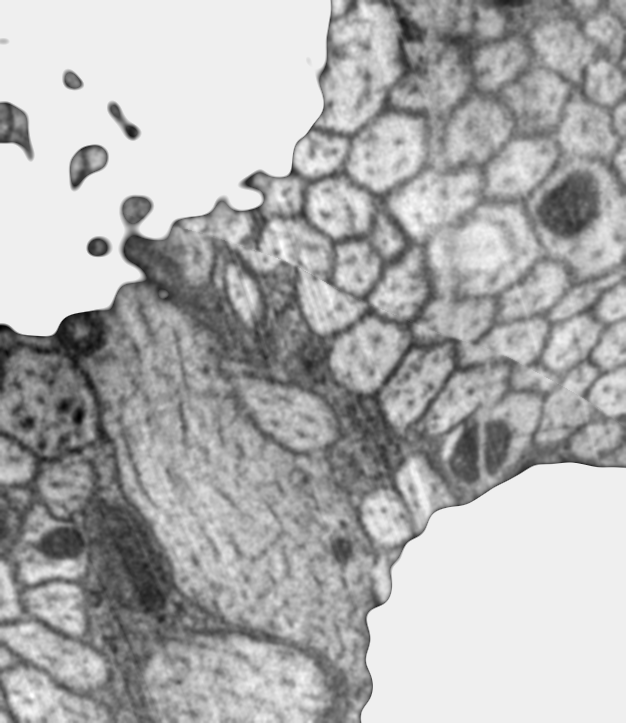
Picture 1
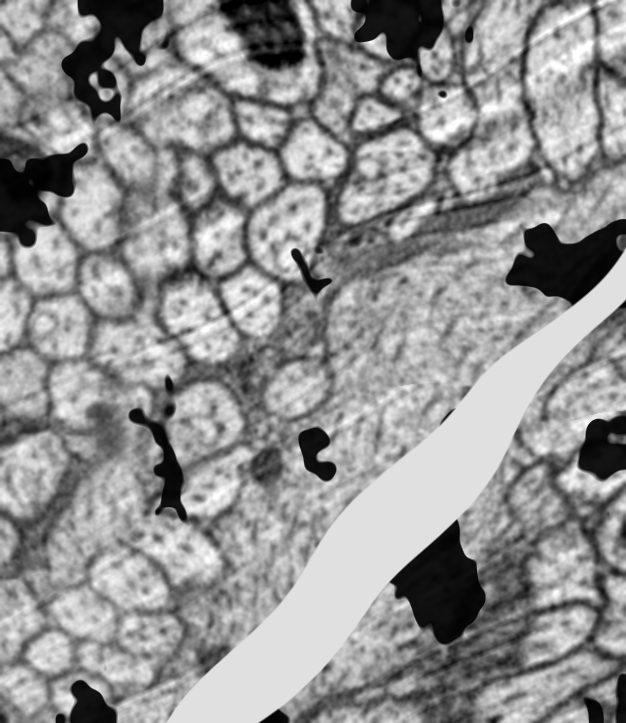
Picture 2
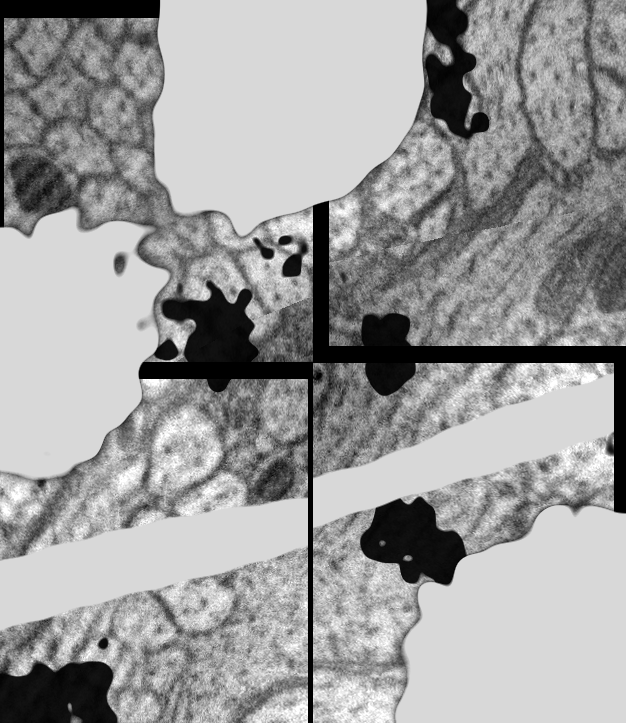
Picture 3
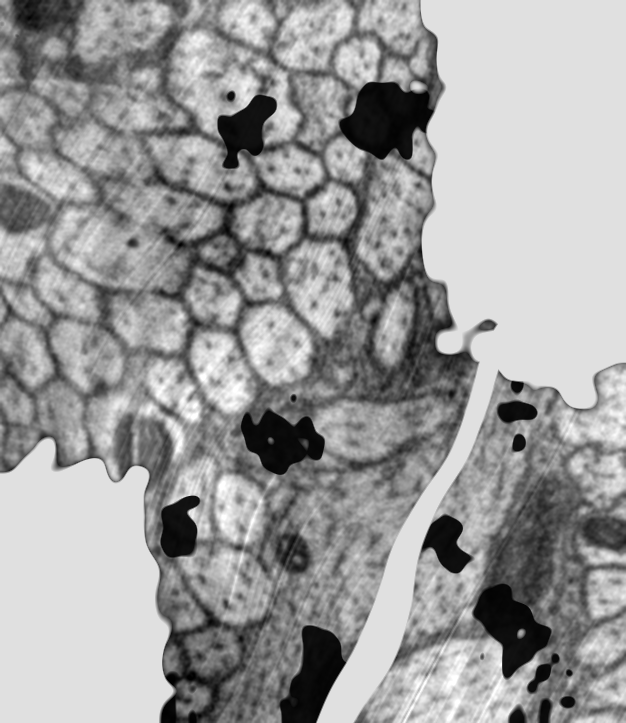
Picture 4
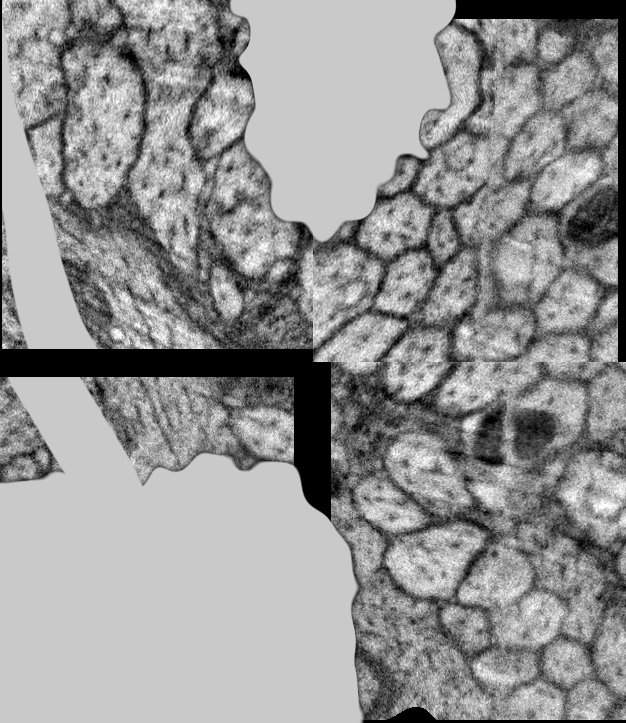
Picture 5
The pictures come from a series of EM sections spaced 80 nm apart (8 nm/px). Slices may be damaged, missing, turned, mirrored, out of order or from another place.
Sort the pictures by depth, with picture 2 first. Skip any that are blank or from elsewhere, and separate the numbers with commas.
2, 3, 5, 1, 4

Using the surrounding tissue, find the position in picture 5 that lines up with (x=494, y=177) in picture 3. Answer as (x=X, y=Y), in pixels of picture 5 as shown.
(x=168, y=206)

